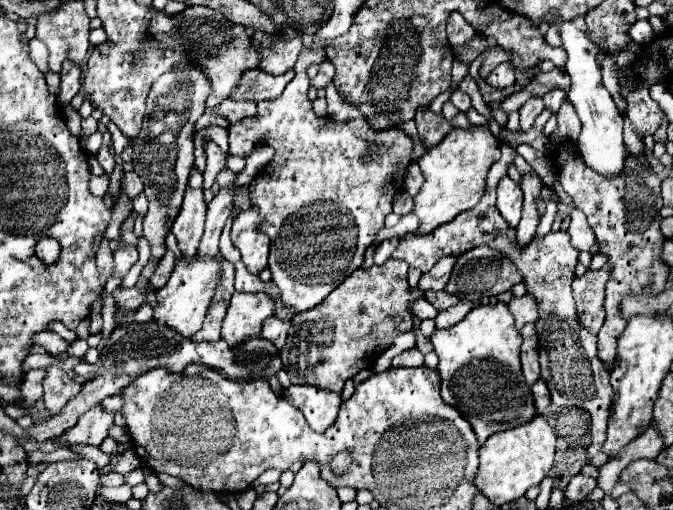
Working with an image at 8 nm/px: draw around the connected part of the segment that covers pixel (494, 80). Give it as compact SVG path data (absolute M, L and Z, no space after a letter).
M502 62L498 64L486 78L484 78L486 84L490 84L492 88L508 88L514 84L514 72L512 72L512 64L510 62Z

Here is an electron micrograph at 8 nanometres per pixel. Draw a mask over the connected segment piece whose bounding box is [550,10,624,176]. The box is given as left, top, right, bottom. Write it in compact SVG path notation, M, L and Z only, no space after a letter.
M552 10L550 26L560 30L562 48L568 54L564 70L570 74L571 88L567 94L568 100L576 108L578 118L582 120L582 134L578 136L578 150L582 152L582 158L588 166L592 166L600 174L618 174L624 166L624 138L622 138L622 114L618 112L610 92L602 84L600 64L596 62L596 56L600 48L584 34L580 32L572 20L564 20L556 10Z

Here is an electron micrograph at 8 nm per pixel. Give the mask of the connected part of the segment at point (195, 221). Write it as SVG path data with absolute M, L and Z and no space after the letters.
M188 186L184 194L184 202L180 214L172 224L172 232L178 238L178 246L182 254L196 254L202 232L204 232L204 218L206 218L206 202L202 190L194 190Z

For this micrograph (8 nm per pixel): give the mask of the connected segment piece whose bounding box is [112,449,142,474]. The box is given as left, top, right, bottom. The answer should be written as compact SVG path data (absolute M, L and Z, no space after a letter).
M130 449L121 455L118 464L114 466L112 472L126 474L140 467L141 464L141 459L138 457L134 450Z

